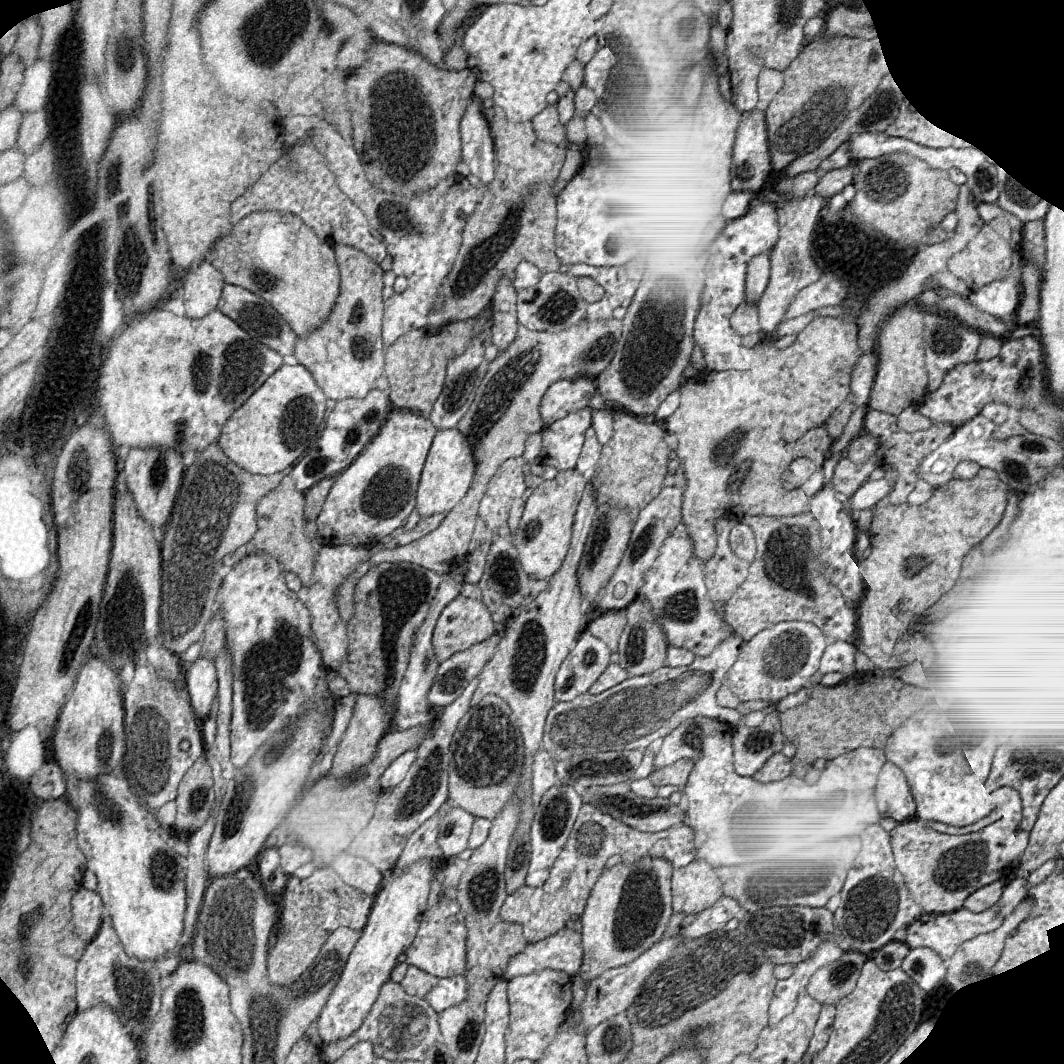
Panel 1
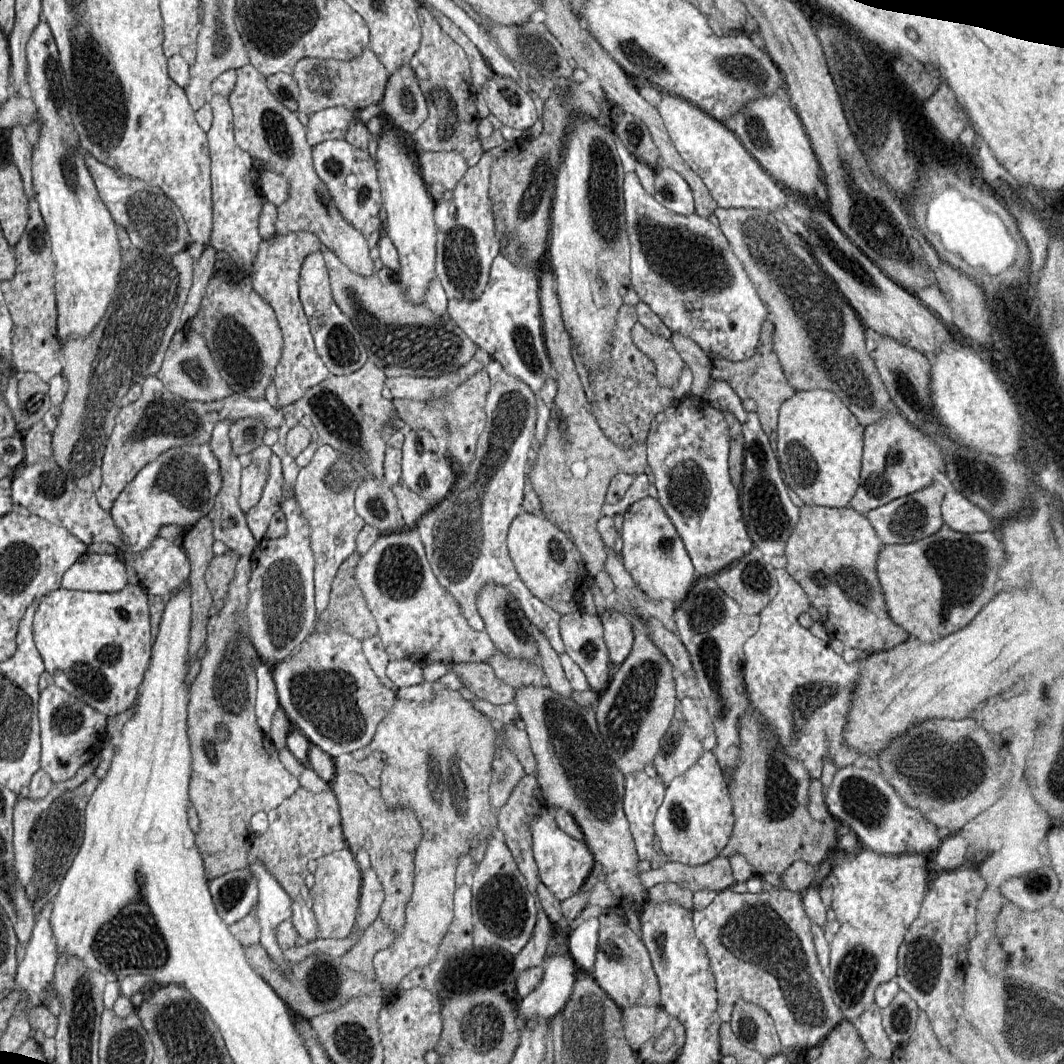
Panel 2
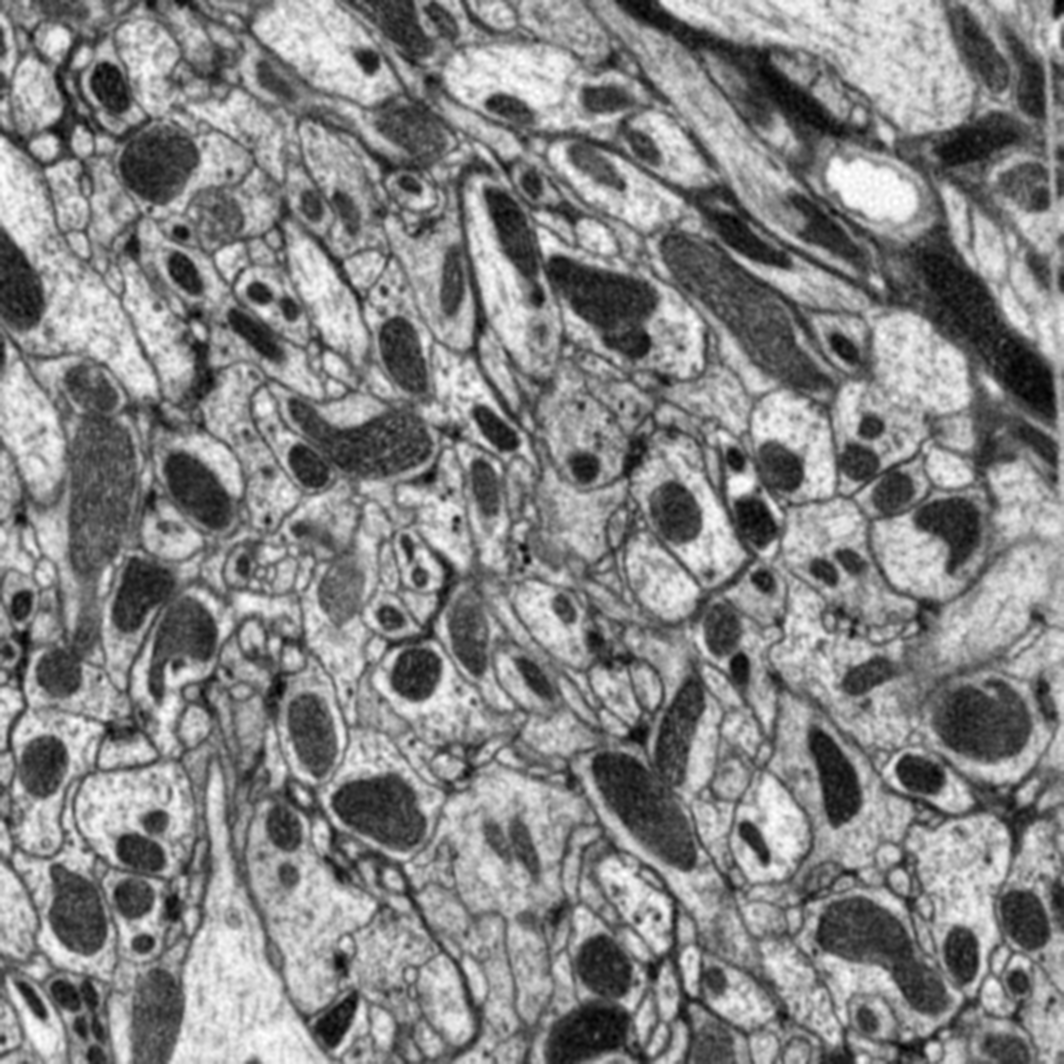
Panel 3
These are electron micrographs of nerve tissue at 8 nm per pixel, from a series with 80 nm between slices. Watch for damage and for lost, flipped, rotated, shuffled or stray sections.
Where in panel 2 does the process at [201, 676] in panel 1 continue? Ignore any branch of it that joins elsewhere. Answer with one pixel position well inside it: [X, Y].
[671, 190]

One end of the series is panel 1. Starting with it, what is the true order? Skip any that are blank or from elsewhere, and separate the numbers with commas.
1, 3, 2

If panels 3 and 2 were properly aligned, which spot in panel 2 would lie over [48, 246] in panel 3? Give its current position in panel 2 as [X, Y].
[146, 67]

